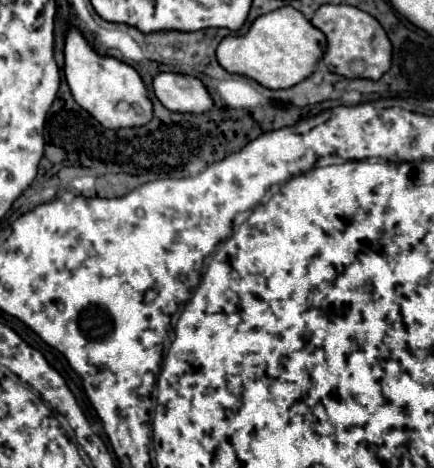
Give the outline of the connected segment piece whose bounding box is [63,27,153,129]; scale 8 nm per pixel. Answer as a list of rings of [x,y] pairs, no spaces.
[[[69,27],[65,39],[65,79],[73,93],[73,99],[89,111],[103,127],[107,129],[121,129],[121,127],[139,127],[151,121],[153,117],[153,103],[147,97],[145,83],[141,81],[139,73],[107,55],[99,55],[91,43],[85,39],[81,29]]]

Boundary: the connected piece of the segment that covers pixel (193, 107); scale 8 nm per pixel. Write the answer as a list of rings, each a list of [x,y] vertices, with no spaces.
[[[157,73],[153,79],[155,97],[169,109],[181,113],[205,113],[213,107],[205,85],[191,75]]]

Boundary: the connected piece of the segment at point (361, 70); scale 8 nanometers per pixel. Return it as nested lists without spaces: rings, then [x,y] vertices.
[[[345,3],[321,5],[315,11],[311,23],[327,37],[327,51],[323,53],[323,63],[331,73],[349,79],[363,77],[377,81],[391,67],[391,43],[387,39],[387,33],[369,13]]]

